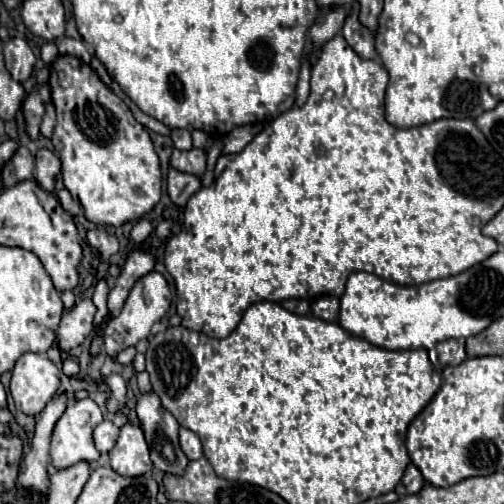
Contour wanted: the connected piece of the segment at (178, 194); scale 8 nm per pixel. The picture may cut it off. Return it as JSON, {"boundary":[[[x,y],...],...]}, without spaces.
{"boundary":[[[170,167],[167,176],[167,193],[171,202],[185,206],[187,200],[201,188],[201,180],[193,174],[183,174]]]}

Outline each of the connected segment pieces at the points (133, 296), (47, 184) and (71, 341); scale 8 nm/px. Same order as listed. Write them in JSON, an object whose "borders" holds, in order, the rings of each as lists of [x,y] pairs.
{"borders":[[[[149,272],[147,276],[139,278],[135,282],[129,298],[125,300],[125,306],[123,306],[121,314],[107,322],[107,328],[105,328],[105,352],[109,356],[117,356],[121,350],[125,350],[129,346],[137,346],[139,340],[149,336],[151,326],[169,312],[171,300],[173,300],[171,290],[169,290],[165,278],[159,272]]],[[[47,148],[35,154],[35,178],[47,192],[55,190],[55,178],[61,172],[61,160]]],[[[83,298],[77,302],[71,310],[67,310],[61,318],[59,330],[57,330],[57,346],[59,350],[69,352],[71,348],[77,348],[83,344],[83,340],[91,334],[93,330],[93,316],[95,316],[95,304],[91,298]]]]}

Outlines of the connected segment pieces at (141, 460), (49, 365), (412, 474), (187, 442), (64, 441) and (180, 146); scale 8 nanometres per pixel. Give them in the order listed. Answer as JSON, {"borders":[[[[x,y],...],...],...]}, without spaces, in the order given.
{"borders":[[[[125,424],[117,438],[115,448],[109,452],[111,468],[117,474],[135,478],[151,472],[153,464],[149,460],[149,446],[145,442],[143,430],[133,424]]],[[[23,354],[11,376],[11,396],[17,410],[39,416],[59,390],[59,368],[45,354]]],[[[409,464],[401,482],[405,484],[407,494],[417,494],[421,490],[421,486],[423,486],[423,476],[421,476],[421,472],[413,464]]],[[[181,428],[179,430],[179,444],[181,450],[185,452],[185,456],[189,460],[199,460],[203,456],[203,448],[201,448],[201,440],[195,432],[191,432],[189,428]]],[[[91,398],[67,406],[51,436],[51,460],[57,470],[65,470],[77,462],[93,464],[99,460],[91,434],[101,420],[101,408]]],[[[173,130],[171,132],[171,140],[173,140],[173,146],[177,150],[191,150],[193,148],[191,132],[189,130]]]]}

